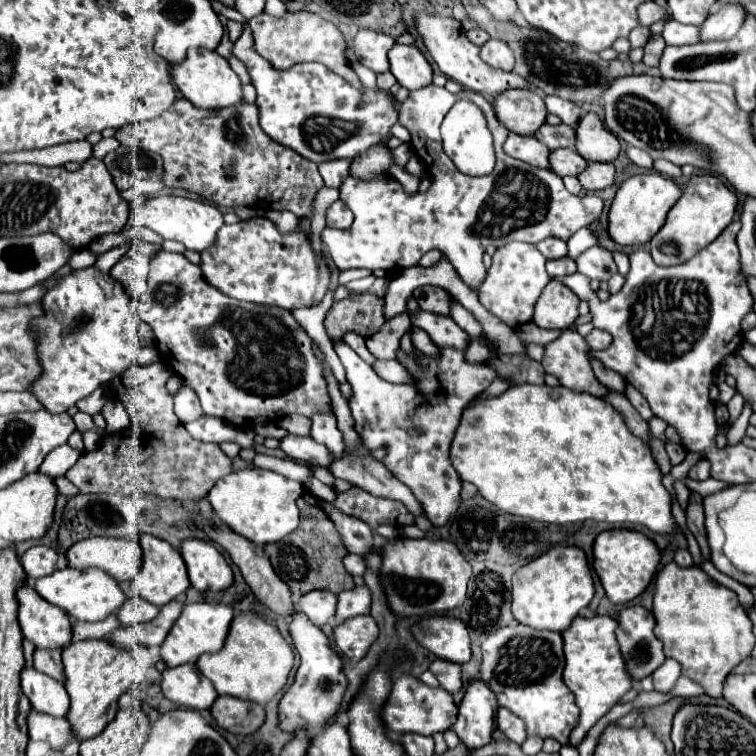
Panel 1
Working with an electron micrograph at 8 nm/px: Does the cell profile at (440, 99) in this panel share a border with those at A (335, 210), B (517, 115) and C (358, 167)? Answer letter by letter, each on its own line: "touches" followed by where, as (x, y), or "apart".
A: touches (350, 211)
B: touches (498, 118)
C: touches (368, 179)

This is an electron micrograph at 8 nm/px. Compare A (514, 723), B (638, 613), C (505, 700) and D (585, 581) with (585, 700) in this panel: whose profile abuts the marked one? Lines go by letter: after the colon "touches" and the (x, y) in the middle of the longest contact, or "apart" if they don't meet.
A: apart
B: touches (621, 653)
C: touches (568, 687)
D: touches (570, 624)

